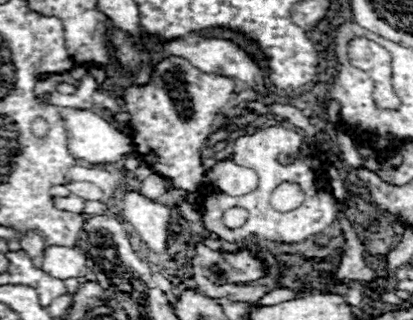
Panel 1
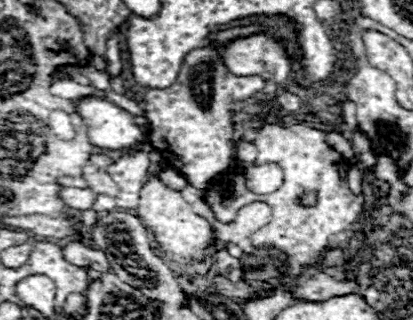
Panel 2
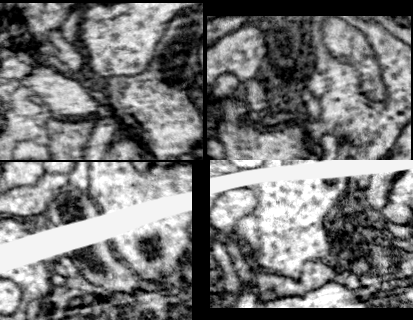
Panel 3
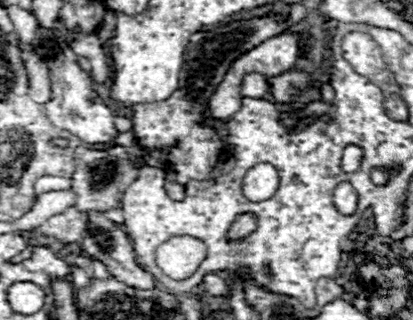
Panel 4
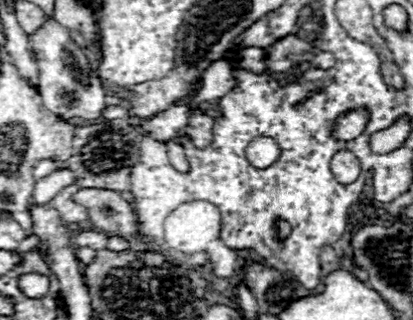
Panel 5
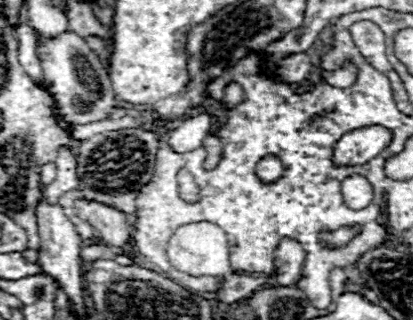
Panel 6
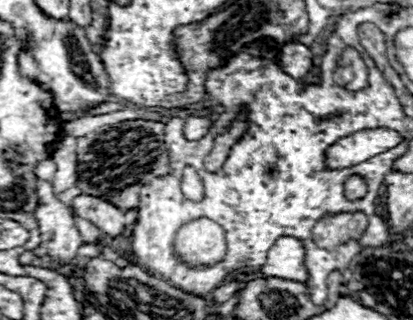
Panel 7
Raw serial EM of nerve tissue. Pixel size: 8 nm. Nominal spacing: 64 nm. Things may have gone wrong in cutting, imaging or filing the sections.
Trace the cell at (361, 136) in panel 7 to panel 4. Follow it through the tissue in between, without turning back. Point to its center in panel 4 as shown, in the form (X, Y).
(353, 156)

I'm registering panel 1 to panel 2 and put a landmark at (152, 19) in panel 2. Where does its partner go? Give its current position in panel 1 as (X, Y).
(129, 23)

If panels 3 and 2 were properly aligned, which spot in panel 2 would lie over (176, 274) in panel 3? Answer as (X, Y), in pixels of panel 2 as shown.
(212, 271)

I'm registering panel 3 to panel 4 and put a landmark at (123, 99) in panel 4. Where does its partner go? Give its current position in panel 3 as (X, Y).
(95, 74)

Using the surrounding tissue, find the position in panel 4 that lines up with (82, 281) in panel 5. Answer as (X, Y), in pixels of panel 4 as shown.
(74, 301)

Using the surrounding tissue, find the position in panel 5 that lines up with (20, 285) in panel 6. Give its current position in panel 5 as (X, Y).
(16, 280)

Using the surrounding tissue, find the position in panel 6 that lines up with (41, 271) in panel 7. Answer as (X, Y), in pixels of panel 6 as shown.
(43, 274)

